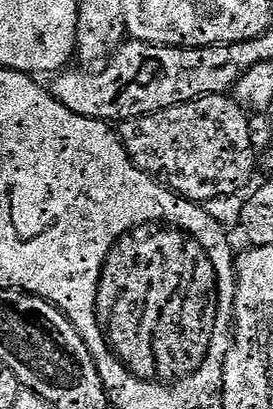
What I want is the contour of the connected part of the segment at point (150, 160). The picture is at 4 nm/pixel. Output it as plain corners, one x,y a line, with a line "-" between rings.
229,94
209,95
208,97
193,99
191,103
181,103
175,107
169,107
160,113
141,115
135,119
125,120
120,127
120,138
130,160
132,160
144,173
151,175
151,177
162,184
163,187
166,187
169,191
175,191
175,193
182,196
183,199
190,199
194,203
205,205
212,202
214,198
239,194
239,192
243,190
241,187
254,175
254,163
256,167
256,155
254,159
254,131
250,128
250,119
246,115
249,115
247,108
243,107
237,99
231,97

